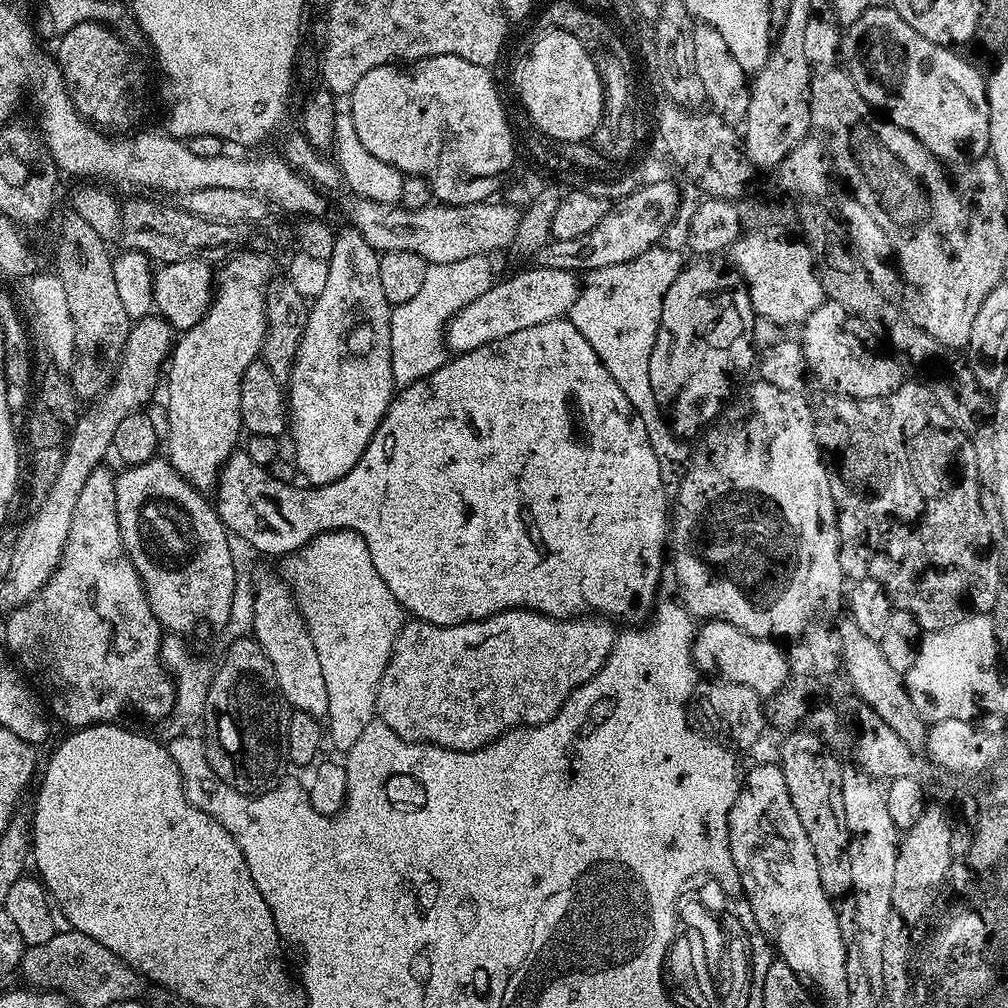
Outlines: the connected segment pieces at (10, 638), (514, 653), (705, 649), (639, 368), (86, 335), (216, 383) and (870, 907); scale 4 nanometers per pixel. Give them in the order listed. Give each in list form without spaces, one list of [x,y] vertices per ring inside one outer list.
[[[97,466],[93,468],[82,486],[82,492],[78,494],[78,500],[74,506],[74,514],[72,515],[72,529],[66,538],[66,546],[62,550],[60,561],[55,570],[50,574],[50,578],[31,600],[13,607],[16,609],[9,614],[8,621],[4,624],[4,640],[8,643],[6,645],[7,651],[15,657],[18,664],[18,659],[20,659],[21,665],[19,664],[19,667],[25,673],[28,671],[40,683],[41,689],[39,688],[39,691],[41,693],[44,691],[52,699],[53,713],[51,712],[51,715],[53,717],[56,715],[62,723],[69,724],[69,729],[72,730],[90,728],[93,724],[111,724],[119,721],[121,719],[119,716],[128,716],[131,712],[137,712],[144,720],[163,722],[172,715],[172,707],[176,704],[176,687],[166,673],[165,666],[160,657],[162,629],[160,623],[156,620],[155,614],[150,610],[140,576],[134,570],[134,566],[130,562],[130,558],[126,554],[124,543],[122,542],[122,534],[118,526],[118,514],[116,513],[116,499],[114,498],[116,476],[110,469],[104,467]]]
[[[511,608],[485,620],[438,626],[409,619],[396,635],[386,670],[376,695],[376,716],[403,740],[437,744],[450,750],[469,752],[485,748],[504,732],[546,722],[564,700],[606,662],[618,635],[611,619],[585,614],[571,620],[556,620],[527,608]]]
[[[705,620],[697,627],[696,637],[692,639],[692,661],[696,664],[697,673],[708,678],[719,678],[726,682],[738,682],[738,686],[750,686],[761,698],[773,696],[785,684],[789,683],[788,660],[784,657],[784,652],[777,641],[766,638],[758,638],[738,630],[725,620]]]
[[[655,246],[632,261],[583,273],[583,287],[577,291],[576,301],[566,317],[578,334],[590,342],[594,354],[610,370],[610,378],[618,382],[622,394],[630,398],[630,406],[634,406],[646,426],[646,438],[650,438],[654,458],[658,458],[660,473],[668,486],[679,484],[682,469],[690,459],[690,448],[672,431],[654,398],[650,387],[650,350],[662,318],[666,290],[670,290],[674,278],[686,266],[686,260],[680,255],[677,249]]]
[[[74,210],[60,220],[60,233],[56,236],[56,268],[55,275],[60,277],[62,287],[66,290],[66,299],[70,306],[70,318],[74,318],[74,358],[70,369],[72,390],[81,401],[92,400],[103,396],[120,364],[120,356],[124,352],[126,338],[130,334],[134,320],[126,314],[126,306],[122,306],[122,297],[118,294],[118,282],[114,282],[113,253],[108,253],[105,237],[100,236],[86,218],[82,218]]]
[[[241,250],[223,261],[221,268],[224,269],[222,269],[221,272],[219,270],[218,275],[214,280],[214,295],[212,303],[206,310],[204,317],[202,317],[202,319],[198,321],[192,329],[185,331],[183,335],[175,341],[174,347],[170,353],[170,363],[166,368],[166,384],[168,380],[168,398],[166,398],[166,405],[168,407],[170,424],[169,434],[166,439],[166,448],[168,445],[166,459],[169,464],[174,466],[174,470],[178,470],[178,474],[182,474],[182,478],[186,478],[186,482],[190,482],[195,486],[195,488],[201,490],[215,489],[216,481],[220,478],[220,467],[228,461],[232,452],[237,451],[238,445],[241,443],[242,425],[240,422],[240,383],[242,382],[242,374],[246,370],[246,366],[250,366],[250,362],[254,362],[258,359],[260,347],[264,341],[264,335],[268,333],[268,323],[266,322],[268,286],[277,275],[276,264],[272,261],[272,256],[268,252],[248,251],[249,250]]]
[[[859,766],[851,767],[842,767],[842,807],[846,813],[852,892],[854,897],[856,896],[856,909],[852,912],[853,918],[856,919],[854,950],[862,958],[862,966],[866,966],[866,974],[870,978],[870,990],[880,994],[884,990],[882,986],[884,927],[893,911],[894,858],[898,858],[902,832],[894,826],[890,812],[886,810],[881,781],[866,774]]]

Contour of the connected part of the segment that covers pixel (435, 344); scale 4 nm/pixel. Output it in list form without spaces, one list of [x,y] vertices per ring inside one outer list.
[[[471,256],[449,264],[429,264],[422,290],[410,302],[395,305],[390,318],[390,368],[396,386],[413,384],[446,363],[444,329],[454,314],[474,298],[486,294],[494,283],[488,256]]]

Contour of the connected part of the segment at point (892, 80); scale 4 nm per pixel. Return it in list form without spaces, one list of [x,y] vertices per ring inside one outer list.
[[[877,6],[866,10],[854,23],[847,25],[847,27],[843,29],[840,38],[838,60],[844,71],[847,72],[850,82],[854,84],[854,90],[858,90],[858,94],[862,96],[864,101],[868,103],[873,110],[879,113],[881,117],[888,119],[894,126],[898,126],[902,130],[914,134],[914,138],[918,138],[918,142],[922,142],[922,146],[926,146],[926,150],[930,150],[938,159],[951,162],[951,160],[958,159],[959,156],[966,155],[968,151],[972,151],[972,154],[987,153],[989,151],[988,139],[990,138],[988,86],[985,73],[980,73],[970,61],[963,60],[956,52],[959,51],[942,44],[930,42],[930,38],[922,38],[922,34],[918,34],[918,30],[914,30],[914,26],[910,26],[910,22],[903,20],[892,7],[884,6],[883,8],[883,6]]]

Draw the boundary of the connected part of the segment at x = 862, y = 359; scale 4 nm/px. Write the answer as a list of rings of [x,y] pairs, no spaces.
[[[831,302],[819,304],[799,325],[798,332],[798,343],[811,379],[813,376],[822,387],[829,388],[829,393],[865,400],[890,394],[902,382],[901,365],[877,343],[865,324],[842,310],[842,306]]]

